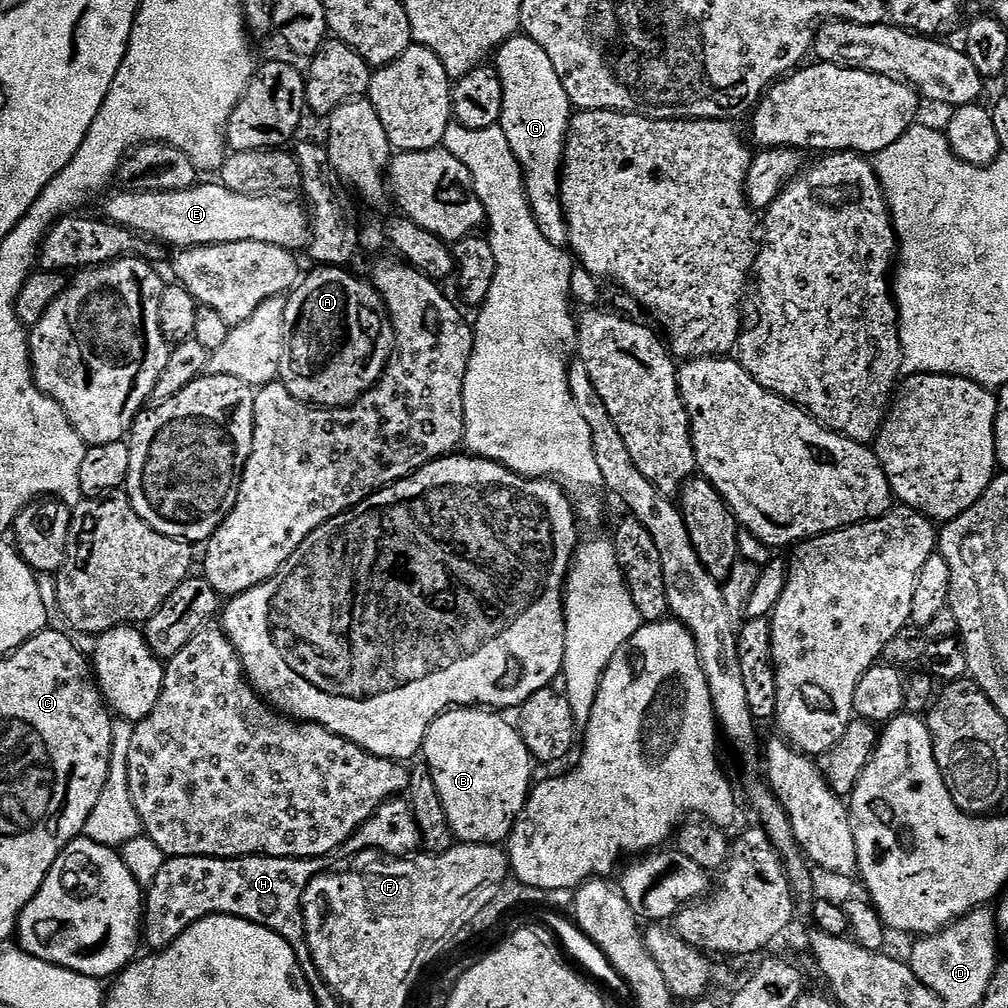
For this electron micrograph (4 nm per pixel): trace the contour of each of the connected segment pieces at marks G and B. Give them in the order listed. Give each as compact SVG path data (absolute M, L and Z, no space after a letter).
M513 34L495 49L494 67L502 78L502 114L498 127L506 134L514 158L524 172L524 192L536 221L546 238L561 246L568 242L568 223L560 205L560 174L564 163L564 140L568 121L574 115L572 103L550 62L550 54L528 36Z
M457 706L436 716L424 735L423 763L428 765L434 786L438 786L438 798L442 798L442 810L446 810L453 837L461 844L499 845L507 841L534 784L533 756L520 737L517 725L500 716L503 715L499 711L483 706Z

